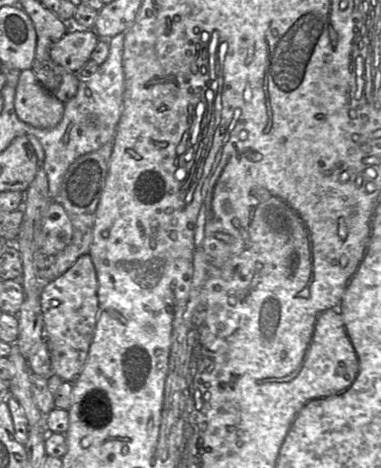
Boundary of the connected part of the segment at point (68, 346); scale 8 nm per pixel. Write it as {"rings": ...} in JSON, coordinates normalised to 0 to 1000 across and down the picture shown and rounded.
{"rings":[[[236,545],[210,547],[176,579],[121,607],[105,647],[136,797],[192,818],[226,776],[260,665],[257,598]]]}

